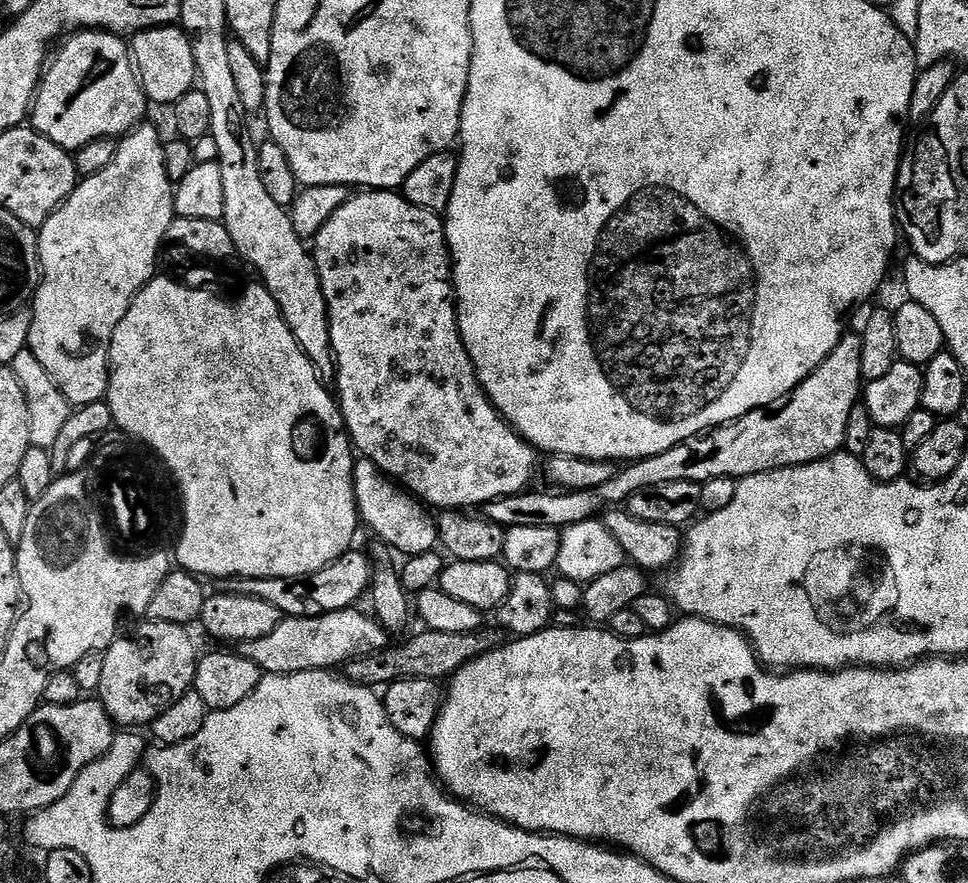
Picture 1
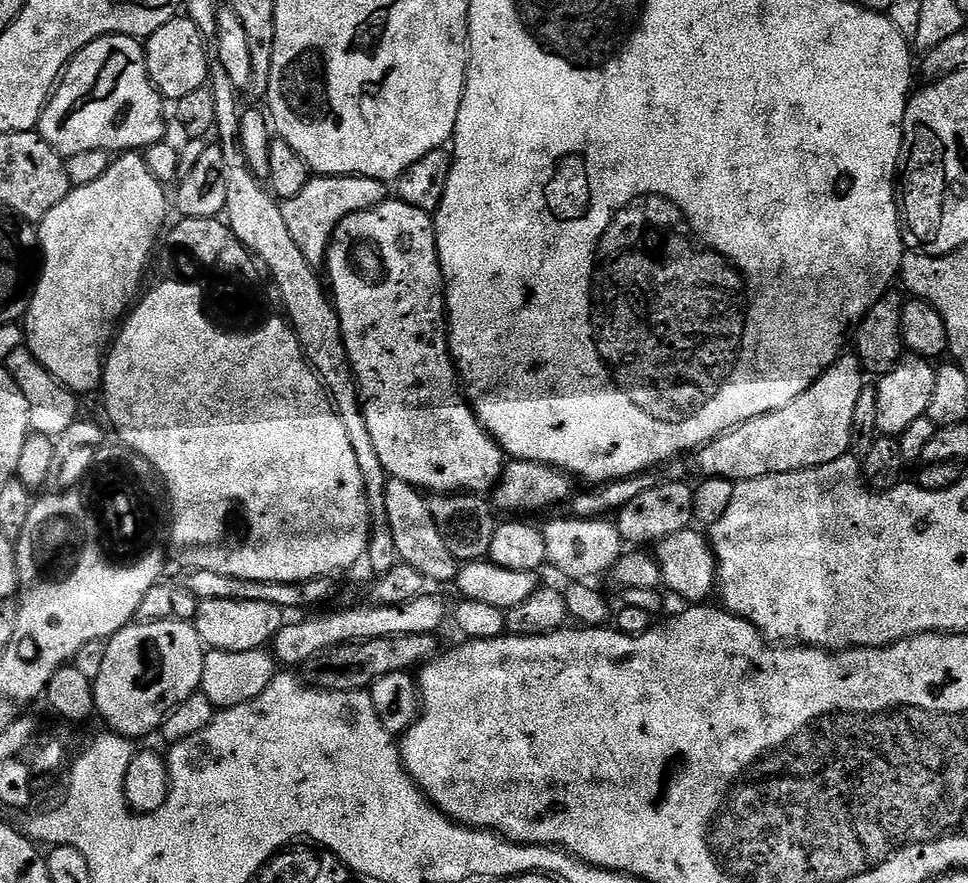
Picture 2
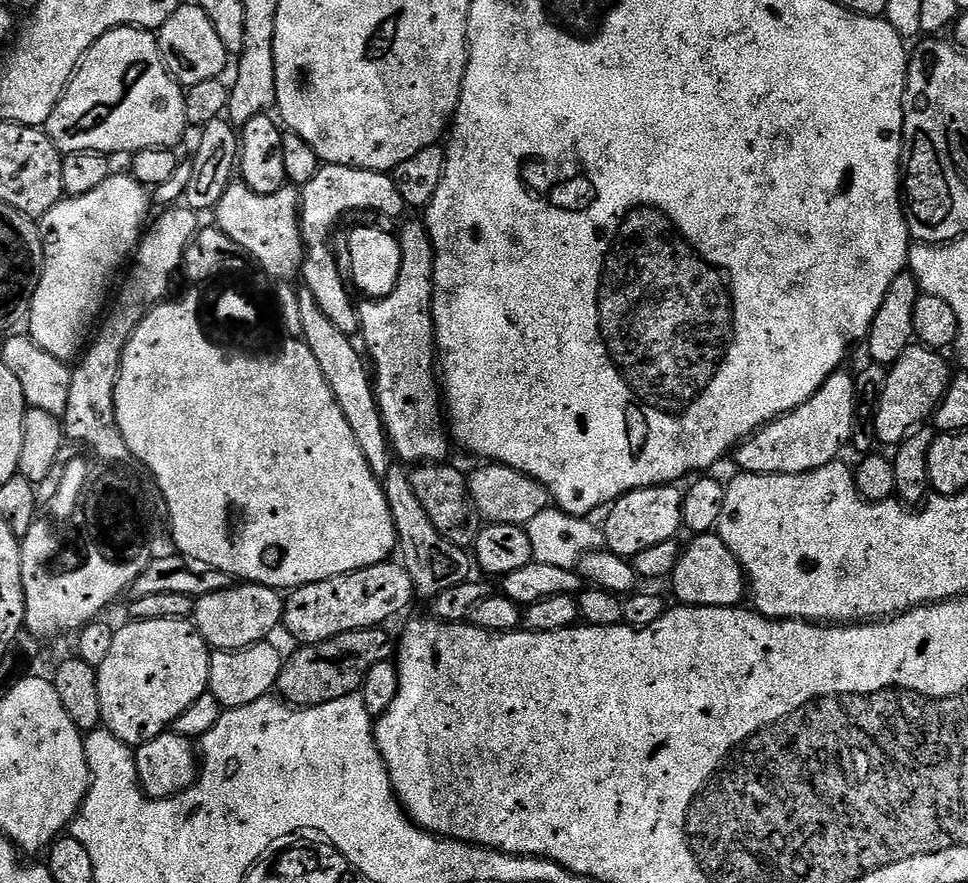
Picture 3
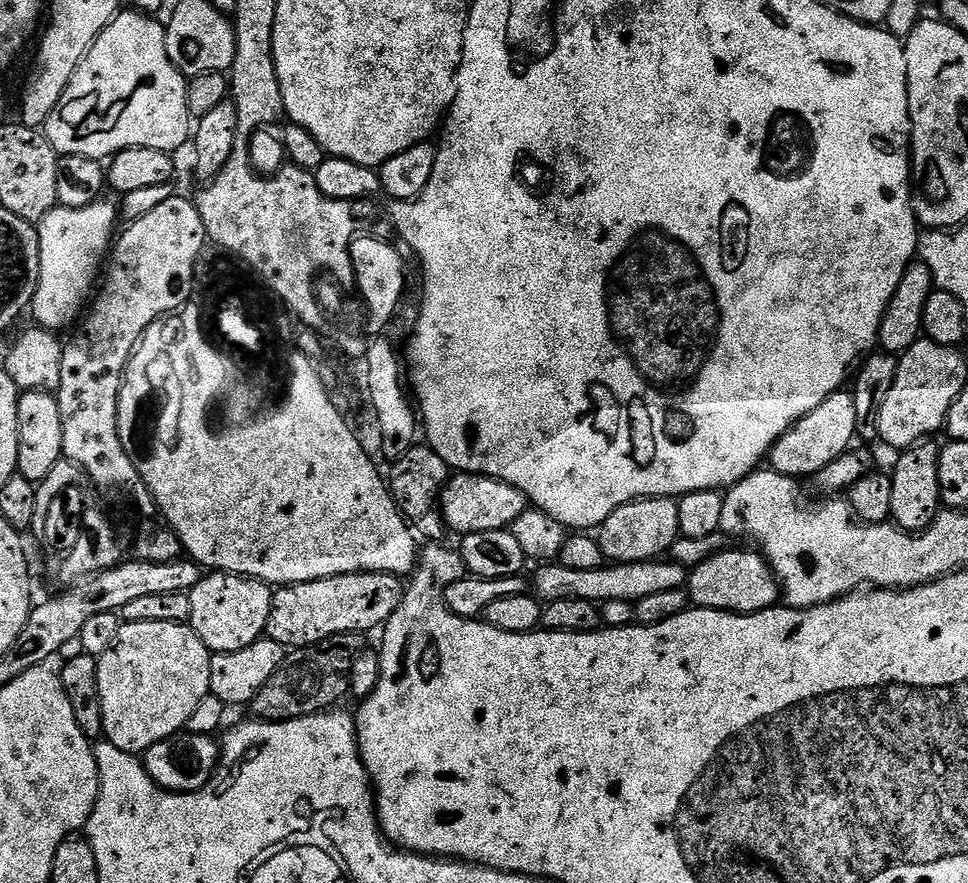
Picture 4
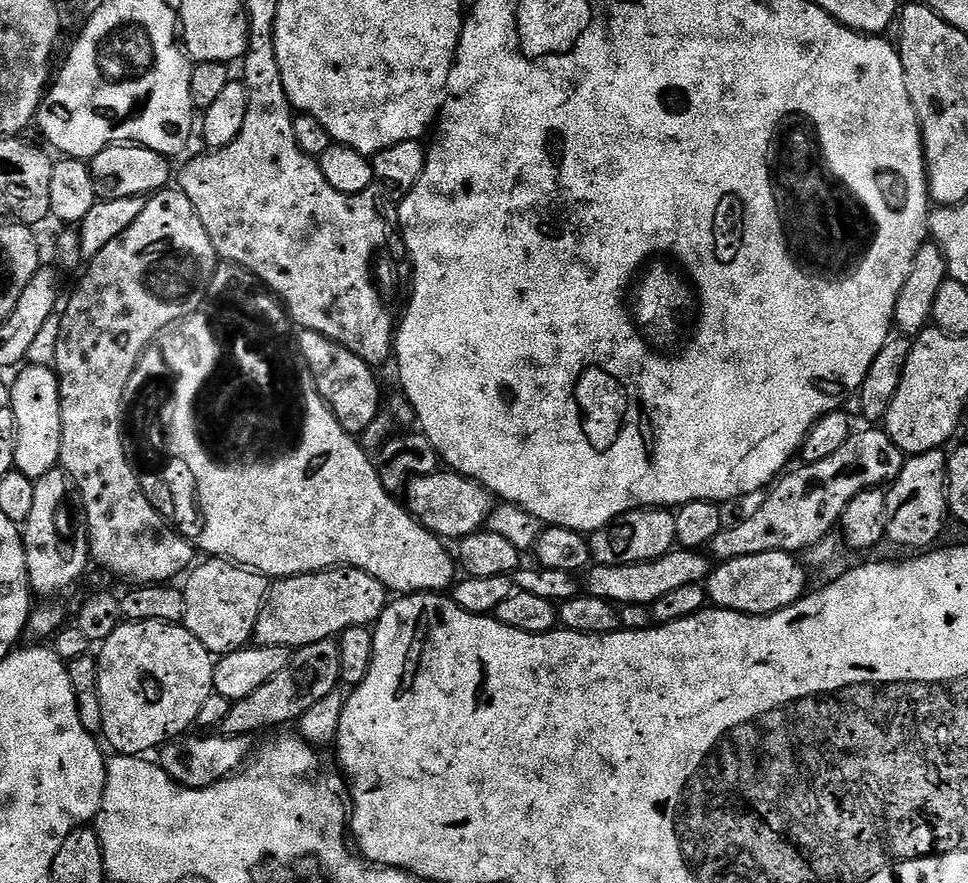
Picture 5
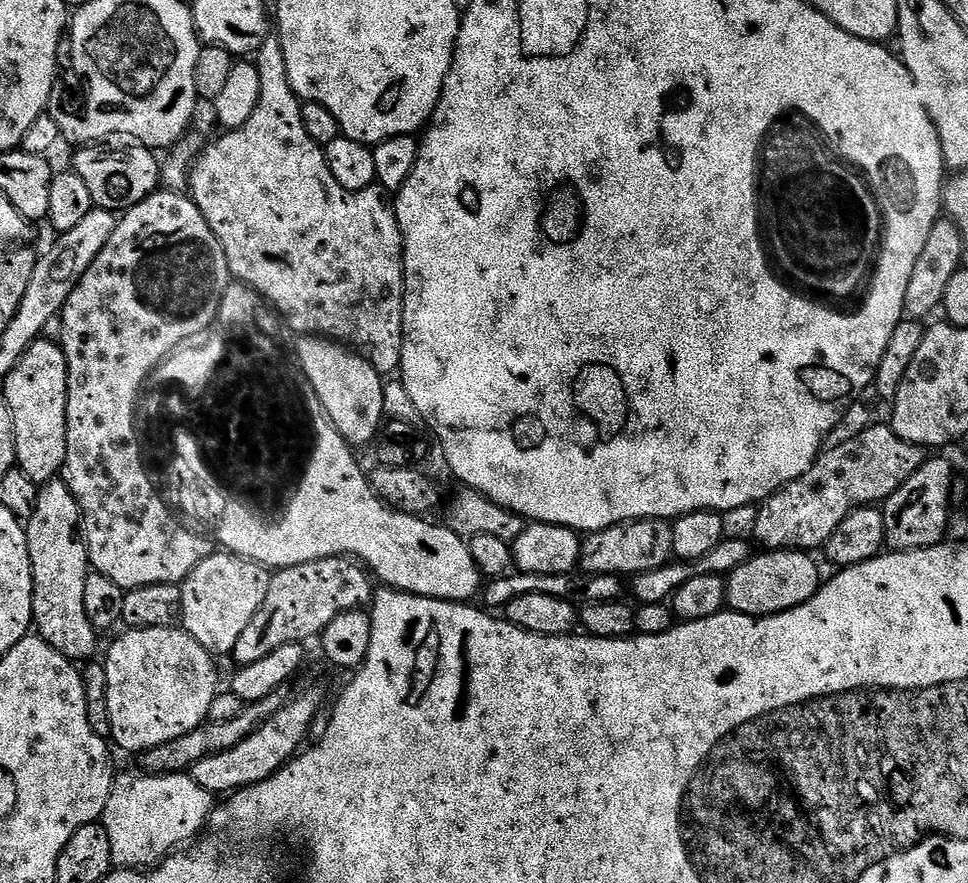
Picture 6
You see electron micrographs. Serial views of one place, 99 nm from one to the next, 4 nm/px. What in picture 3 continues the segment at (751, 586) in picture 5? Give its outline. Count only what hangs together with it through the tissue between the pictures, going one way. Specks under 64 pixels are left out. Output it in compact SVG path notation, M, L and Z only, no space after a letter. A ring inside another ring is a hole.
M696 534L692 541L686 544L678 558L678 566L672 571L670 585L681 605L710 606L711 608L734 608L746 596L746 577L744 568L734 558L734 554L722 542L718 534Z

